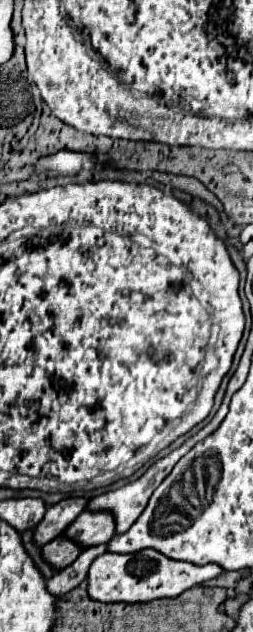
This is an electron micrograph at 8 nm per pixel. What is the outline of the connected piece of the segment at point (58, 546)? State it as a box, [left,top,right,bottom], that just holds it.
[42,535,84,569]

